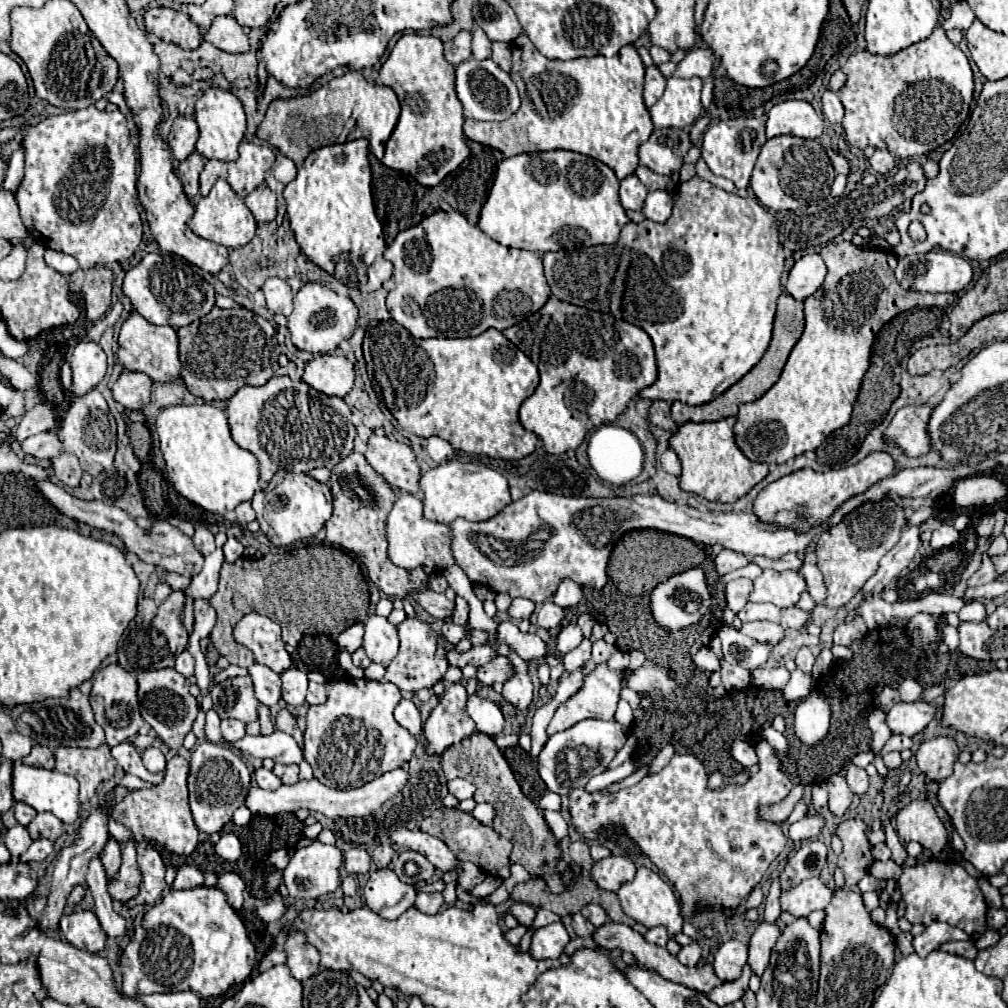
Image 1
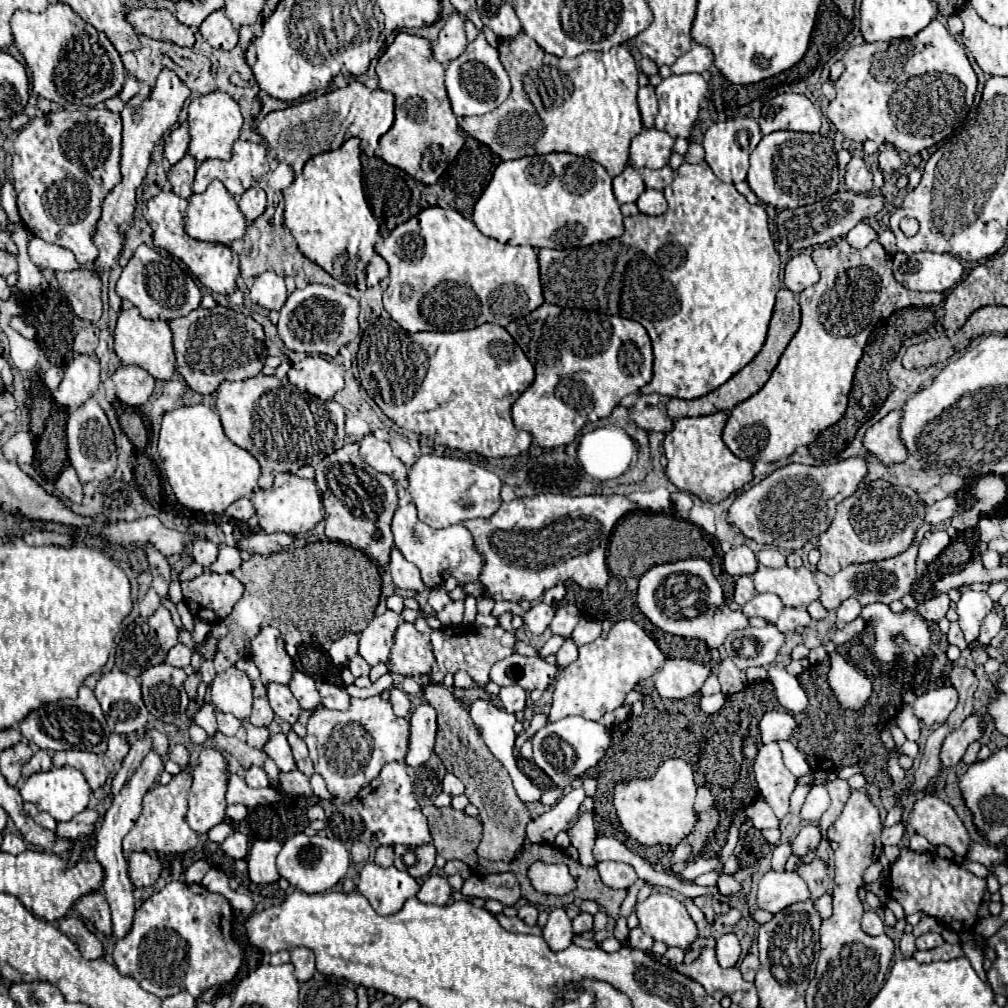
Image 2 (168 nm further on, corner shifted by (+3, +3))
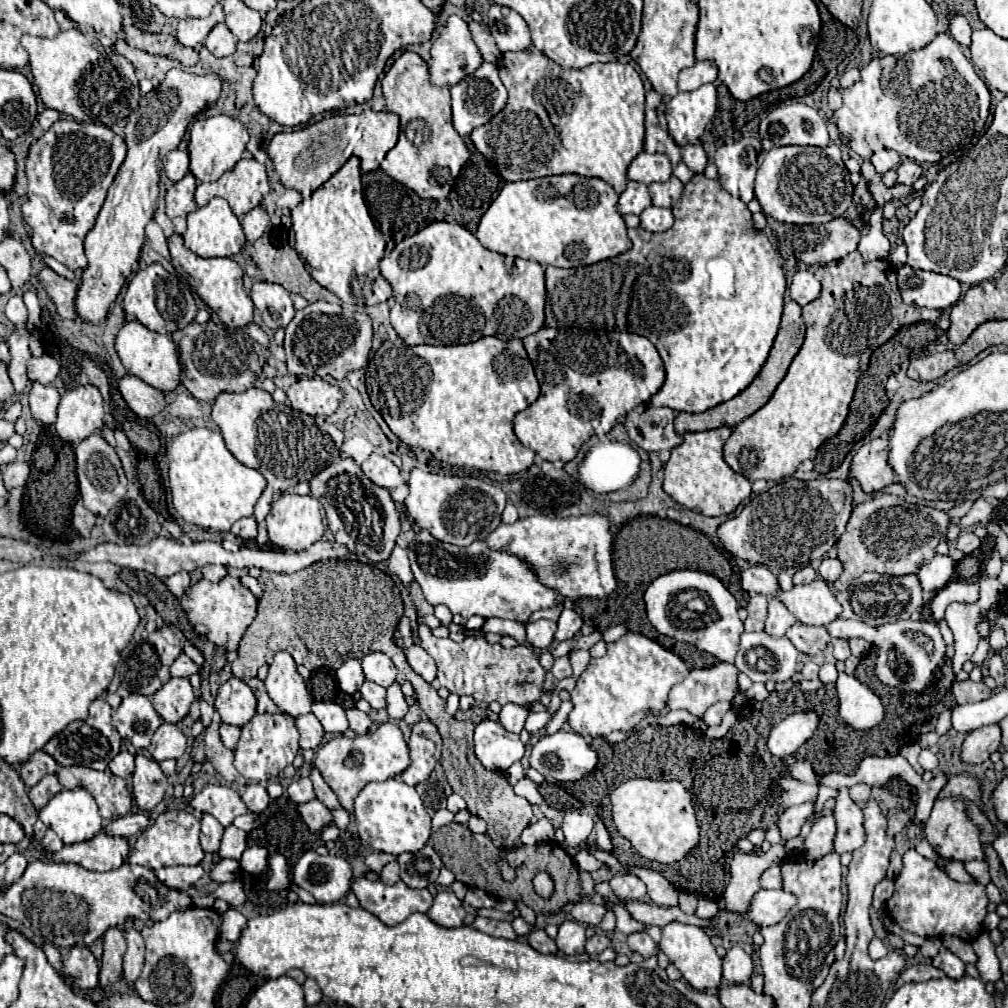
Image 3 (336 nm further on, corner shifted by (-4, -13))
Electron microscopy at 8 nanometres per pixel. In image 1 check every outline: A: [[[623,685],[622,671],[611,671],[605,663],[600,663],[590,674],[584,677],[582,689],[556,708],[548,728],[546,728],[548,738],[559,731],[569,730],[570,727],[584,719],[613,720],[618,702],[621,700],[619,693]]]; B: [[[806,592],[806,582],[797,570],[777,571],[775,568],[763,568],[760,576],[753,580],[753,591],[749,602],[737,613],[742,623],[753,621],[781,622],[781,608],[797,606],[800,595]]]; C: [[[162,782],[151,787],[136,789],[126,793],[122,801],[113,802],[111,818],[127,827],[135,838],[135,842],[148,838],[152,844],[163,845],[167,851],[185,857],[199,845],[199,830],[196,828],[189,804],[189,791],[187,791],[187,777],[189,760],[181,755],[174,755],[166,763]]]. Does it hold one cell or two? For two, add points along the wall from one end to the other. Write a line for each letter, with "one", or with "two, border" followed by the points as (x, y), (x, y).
A: one
B: two, border (749, 602), (772, 602), (780, 608)
C: one

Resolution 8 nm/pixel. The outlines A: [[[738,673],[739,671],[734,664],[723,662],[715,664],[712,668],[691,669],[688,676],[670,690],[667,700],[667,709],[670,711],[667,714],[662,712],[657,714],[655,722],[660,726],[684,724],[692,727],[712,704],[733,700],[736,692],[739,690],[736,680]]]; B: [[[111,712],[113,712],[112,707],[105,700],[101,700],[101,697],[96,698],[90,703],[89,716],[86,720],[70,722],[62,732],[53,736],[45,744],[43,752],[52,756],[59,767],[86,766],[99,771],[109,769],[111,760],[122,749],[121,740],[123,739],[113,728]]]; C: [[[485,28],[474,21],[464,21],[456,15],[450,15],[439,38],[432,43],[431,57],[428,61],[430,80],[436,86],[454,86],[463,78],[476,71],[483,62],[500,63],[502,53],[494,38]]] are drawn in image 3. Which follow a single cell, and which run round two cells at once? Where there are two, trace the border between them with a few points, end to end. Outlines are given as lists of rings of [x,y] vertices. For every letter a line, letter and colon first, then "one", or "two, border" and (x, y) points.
A: two, border (670, 711), (673, 709), (686, 709), (698, 718)
B: one
C: two, border (468, 22), (467, 26), (471, 39), (484, 61)

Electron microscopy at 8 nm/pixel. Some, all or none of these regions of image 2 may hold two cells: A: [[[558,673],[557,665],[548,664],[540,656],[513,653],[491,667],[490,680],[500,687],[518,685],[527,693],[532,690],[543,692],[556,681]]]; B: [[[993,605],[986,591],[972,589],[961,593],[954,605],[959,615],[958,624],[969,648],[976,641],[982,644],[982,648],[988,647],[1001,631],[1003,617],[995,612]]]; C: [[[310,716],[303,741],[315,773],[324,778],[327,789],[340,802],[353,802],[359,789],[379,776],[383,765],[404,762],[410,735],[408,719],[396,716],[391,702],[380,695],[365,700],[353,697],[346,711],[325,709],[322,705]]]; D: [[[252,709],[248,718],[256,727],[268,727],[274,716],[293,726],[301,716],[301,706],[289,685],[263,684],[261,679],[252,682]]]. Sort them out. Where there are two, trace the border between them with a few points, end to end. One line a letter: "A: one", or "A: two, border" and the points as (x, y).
A: one
B: two, border (993, 608), (982, 621), (977, 636), (978, 640)
C: one
D: two, border (266, 685), (267, 699), (275, 714)

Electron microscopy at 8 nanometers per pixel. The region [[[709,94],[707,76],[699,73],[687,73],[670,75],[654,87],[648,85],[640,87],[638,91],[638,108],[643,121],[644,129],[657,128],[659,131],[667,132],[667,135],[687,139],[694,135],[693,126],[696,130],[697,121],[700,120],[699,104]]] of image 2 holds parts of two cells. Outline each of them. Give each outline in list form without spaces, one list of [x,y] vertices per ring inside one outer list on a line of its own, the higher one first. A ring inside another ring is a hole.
[[[687,73],[680,75],[670,75],[656,86],[655,89],[658,101],[658,113],[655,118],[655,126],[659,131],[667,132],[667,135],[677,138],[687,139],[694,135],[693,126],[696,130],[697,121],[700,120],[699,104],[705,98],[707,100],[709,89],[707,76],[699,73]]]
[[[648,85],[640,87],[638,91],[638,108],[643,121],[644,129],[654,128],[658,113],[658,101],[655,93],[656,87]]]

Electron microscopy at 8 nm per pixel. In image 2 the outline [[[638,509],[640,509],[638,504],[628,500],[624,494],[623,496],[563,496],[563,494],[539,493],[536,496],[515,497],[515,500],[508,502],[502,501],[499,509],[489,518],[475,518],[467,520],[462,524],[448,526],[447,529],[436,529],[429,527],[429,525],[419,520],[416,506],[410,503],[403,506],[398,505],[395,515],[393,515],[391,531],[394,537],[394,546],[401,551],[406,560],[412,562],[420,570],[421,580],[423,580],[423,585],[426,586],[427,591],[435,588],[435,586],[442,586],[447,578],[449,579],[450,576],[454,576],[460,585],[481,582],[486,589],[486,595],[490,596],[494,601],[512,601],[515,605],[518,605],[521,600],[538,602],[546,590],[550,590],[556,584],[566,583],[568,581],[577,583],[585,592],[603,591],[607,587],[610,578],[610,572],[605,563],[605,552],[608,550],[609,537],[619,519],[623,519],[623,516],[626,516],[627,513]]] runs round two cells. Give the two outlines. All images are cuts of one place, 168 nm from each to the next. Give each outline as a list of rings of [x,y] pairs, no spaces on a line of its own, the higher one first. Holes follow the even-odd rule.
[[[539,493],[536,496],[515,497],[515,500],[502,501],[499,509],[489,518],[475,518],[462,524],[471,532],[474,537],[474,544],[478,547],[478,552],[482,553],[482,558],[485,561],[482,575],[480,575],[480,582],[486,589],[486,595],[490,596],[494,601],[512,601],[515,605],[518,605],[521,600],[538,602],[546,590],[550,590],[556,584],[568,581],[577,583],[585,592],[603,591],[607,587],[610,578],[610,572],[605,563],[605,552],[608,550],[609,537],[619,519],[623,519],[623,516],[626,516],[627,513],[638,509],[640,509],[638,504],[628,500],[624,494],[623,496],[563,496],[563,494]]]
[[[410,503],[398,505],[393,515],[391,531],[394,546],[420,570],[421,580],[427,591],[435,586],[442,586],[450,576],[454,576],[460,585],[480,582],[485,561],[474,544],[474,537],[463,524],[448,526],[447,529],[429,527],[419,520],[416,506]]]

